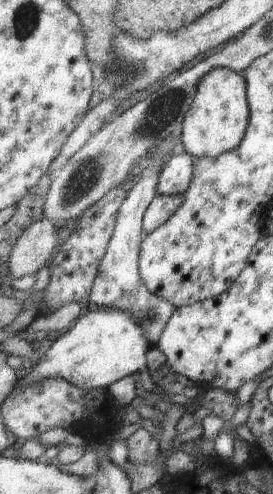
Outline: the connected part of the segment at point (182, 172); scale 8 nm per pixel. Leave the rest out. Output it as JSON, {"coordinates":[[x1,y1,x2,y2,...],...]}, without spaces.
{"coordinates":[[187,151,170,157,162,170,158,193,172,196,172,194,184,194,194,181,194,157]]}

